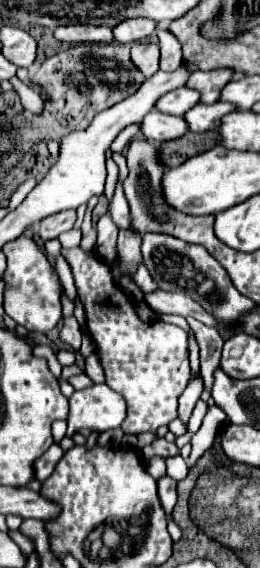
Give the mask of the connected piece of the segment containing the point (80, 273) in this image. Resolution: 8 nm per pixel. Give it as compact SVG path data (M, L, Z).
M71 247L71 249L61 249L61 255L65 261L71 265L73 277L75 277L75 287L79 301L85 309L87 317L87 329L93 337L95 343L95 353L99 355L99 361L105 371L105 383L121 393L127 401L127 419L121 425L125 433L139 435L145 431L155 433L161 425L169 425L173 419L177 419L177 399L187 387L191 379L191 365L189 365L189 349L187 349L187 333L171 323L165 321L143 321L139 319L133 303L129 297L115 285L115 279L111 275L111 269L107 263L103 263L93 251L85 251L81 247Z

